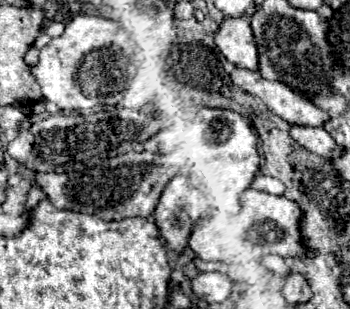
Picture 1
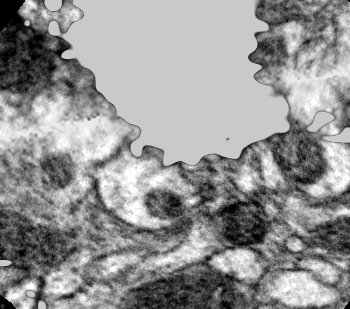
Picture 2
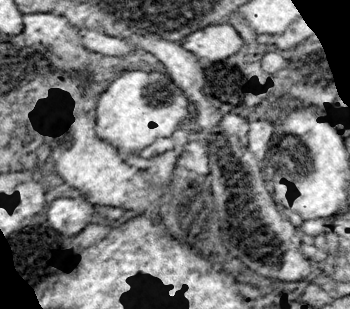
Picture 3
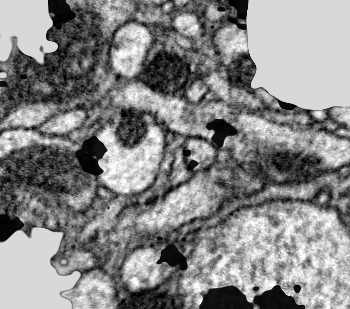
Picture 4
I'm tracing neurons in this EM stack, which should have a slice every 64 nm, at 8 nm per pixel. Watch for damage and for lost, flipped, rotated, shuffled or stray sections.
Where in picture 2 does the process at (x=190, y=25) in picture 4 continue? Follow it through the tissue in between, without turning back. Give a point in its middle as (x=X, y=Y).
(x=294, y=244)

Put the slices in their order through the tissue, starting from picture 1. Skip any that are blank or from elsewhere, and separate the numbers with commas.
1, 2, 3, 4

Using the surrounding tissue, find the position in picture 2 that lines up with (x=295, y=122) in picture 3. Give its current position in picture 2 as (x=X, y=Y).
(x=312, y=193)

